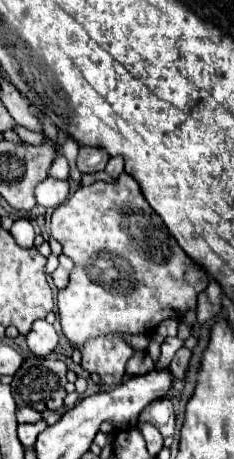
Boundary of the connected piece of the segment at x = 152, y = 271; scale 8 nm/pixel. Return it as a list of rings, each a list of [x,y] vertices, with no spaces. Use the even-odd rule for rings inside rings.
[[[125,172],[115,182],[93,182],[91,186],[81,186],[73,196],[59,204],[51,214],[51,238],[55,238],[63,246],[63,254],[75,262],[67,288],[59,290],[57,296],[61,328],[71,346],[83,346],[91,338],[113,332],[151,334],[159,322],[181,318],[187,310],[195,308],[197,294],[209,284],[207,272],[189,256],[185,258],[183,248],[169,236],[163,220],[143,198],[139,184]],[[165,238],[169,248],[163,248]],[[113,260],[119,264],[127,262],[131,266],[129,274],[125,268],[113,268]]]

